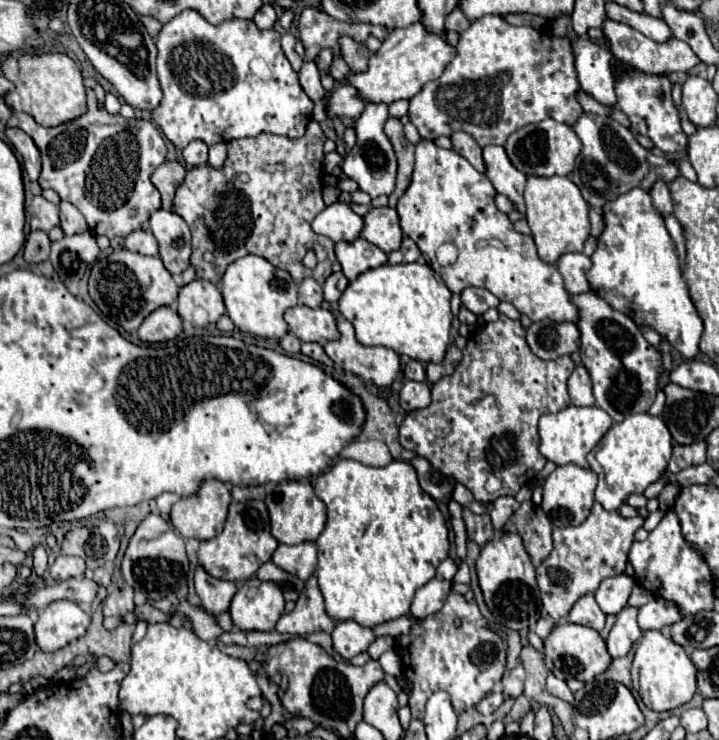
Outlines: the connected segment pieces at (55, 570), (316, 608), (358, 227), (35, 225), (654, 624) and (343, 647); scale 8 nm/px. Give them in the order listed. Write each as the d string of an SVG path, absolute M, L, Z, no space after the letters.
M59 554L53 562L53 566L49 568L51 576L55 580L65 580L65 578L73 578L73 576L81 576L85 572L85 562L79 556L65 556Z
M311 576L305 584L305 592L299 596L295 610L281 616L275 630L281 634L309 634L309 632L331 632L333 620L327 616L323 606L323 596L317 586L317 578Z
M335 202L327 206L321 214L317 214L317 218L313 220L313 230L331 238L333 242L353 242L361 236L363 218L357 216L349 204Z
M35 196L31 202L31 230L49 232L59 224L59 206L47 202L43 196Z
M655 598L649 604L639 608L639 628L641 630L661 630L663 626L671 626L681 618L683 616L679 608L673 602L661 600L661 598Z
M355 620L337 622L331 636L333 636L335 650L345 660L349 660L349 658L365 652L369 648L369 644L373 644L377 640L373 628L365 628L365 626L357 624Z

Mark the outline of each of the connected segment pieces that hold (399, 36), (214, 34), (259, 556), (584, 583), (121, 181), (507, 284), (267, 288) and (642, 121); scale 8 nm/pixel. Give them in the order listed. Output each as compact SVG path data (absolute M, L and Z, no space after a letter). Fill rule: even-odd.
M417 22L407 28L393 30L389 38L381 44L381 48L371 54L369 70L365 74L351 74L347 82L355 86L367 102L391 104L401 98L409 100L419 94L427 82L437 80L437 76L441 76L455 54L455 46L447 42L447 32L429 32L421 22Z
M185 10L163 26L157 38L157 52L157 76L163 100L151 116L177 148L183 150L191 140L203 140L211 146L235 138L257 136L261 132L287 138L299 138L305 134L313 102L303 92L297 72L291 68L281 48L281 34L275 28L259 30L253 20L225 20L213 26L199 12Z
M249 500L249 502L231 502L229 516L223 532L217 538L203 540L197 550L197 560L205 568L205 572L219 580L231 580L235 584L249 580L257 568L271 560L277 540L269 532L269 514L265 502Z
M593 504L587 520L573 528L553 528L553 552L537 568L537 582L543 594L545 610L557 620L585 594L595 592L601 580L623 574L627 566L627 550L633 544L635 530L643 526L643 518L621 518L619 512L607 512L601 504Z
M87 88L87 106L89 110L81 118L55 128L43 128L23 112L13 112L7 126L21 128L39 146L43 158L39 176L41 188L51 188L61 200L71 202L85 216L93 234L103 234L107 238L127 236L139 230L143 222L161 208L161 196L151 184L151 174L165 162L165 140L147 120L139 118L133 126L133 122L123 116L99 110L91 88Z
M421 140L415 146L415 168L413 168L413 178L411 184L407 188L407 192L401 196L401 200L397 202L397 212L401 218L401 230L405 236L409 236L421 250L423 258L427 260L427 264L443 278L445 286L459 294L463 288L467 286L483 286L489 292L493 292L499 300L511 302L521 314L529 316L533 322L537 320L553 320L553 322L573 322L577 324L579 320L579 312L575 308L575 304L571 302L571 296L567 294L561 274L557 270L557 266L545 264L535 250L535 242L531 236L519 234L513 228L513 222L507 218L507 214L503 214L497 206L495 206L495 188L489 182L489 178L481 172L477 172L461 154L457 154L455 150L445 150L435 146L431 140ZM453 240L459 248L459 258L455 264L441 268L437 258L435 258L435 250L437 246L441 246L443 242Z
M245 256L235 260L227 266L221 280L223 300L233 324L241 332L251 332L255 336L273 340L279 340L287 334L287 322L283 320L283 314L287 308L297 304L297 290L299 286L289 276L289 272L275 268L261 256Z
M611 58L611 70L615 76L615 94L617 94L617 102L607 106L613 112L623 112L631 126L629 130L633 134L641 134L647 136L663 154L667 154L667 158L675 164L679 164L685 156L687 156L687 136L681 130L681 114L673 104L671 98L671 80L667 74L645 74L641 70L635 68L625 68L619 70L619 62L615 58Z

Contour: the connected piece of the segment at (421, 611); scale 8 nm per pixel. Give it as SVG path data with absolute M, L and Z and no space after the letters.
M439 576L433 578L423 588L417 590L409 614L417 616L417 618L425 618L425 616L437 612L445 604L445 596L449 596L449 590L451 590L449 580L439 578Z

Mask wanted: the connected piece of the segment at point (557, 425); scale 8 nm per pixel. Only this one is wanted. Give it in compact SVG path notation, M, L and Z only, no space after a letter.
M567 406L561 412L541 416L541 420L539 420L539 438L541 438L539 450L547 460L551 460L559 466L573 462L581 468L587 468L587 460L585 460L587 454L599 444L599 440L605 436L605 432L611 426L613 426L611 416L597 406L587 406L587 408Z

